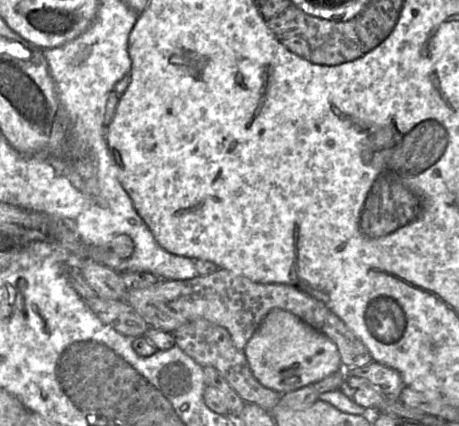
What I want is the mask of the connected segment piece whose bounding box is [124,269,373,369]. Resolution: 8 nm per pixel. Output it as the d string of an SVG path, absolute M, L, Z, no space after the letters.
M226 269L188 280L160 279L146 288L128 289L124 301L151 327L167 332L174 332L194 319L204 318L226 328L234 345L240 350L244 350L248 340L271 310L283 309L298 316L336 344L342 369L363 367L373 361L363 342L322 301L292 285L258 283Z

